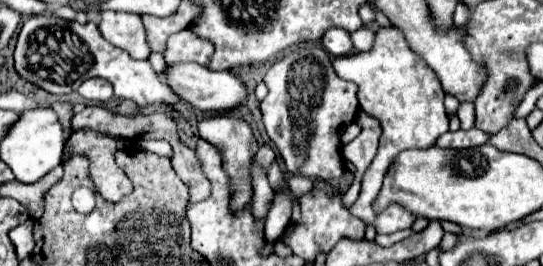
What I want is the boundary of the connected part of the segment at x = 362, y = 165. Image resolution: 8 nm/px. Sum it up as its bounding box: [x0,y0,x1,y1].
[342,115,382,208]

